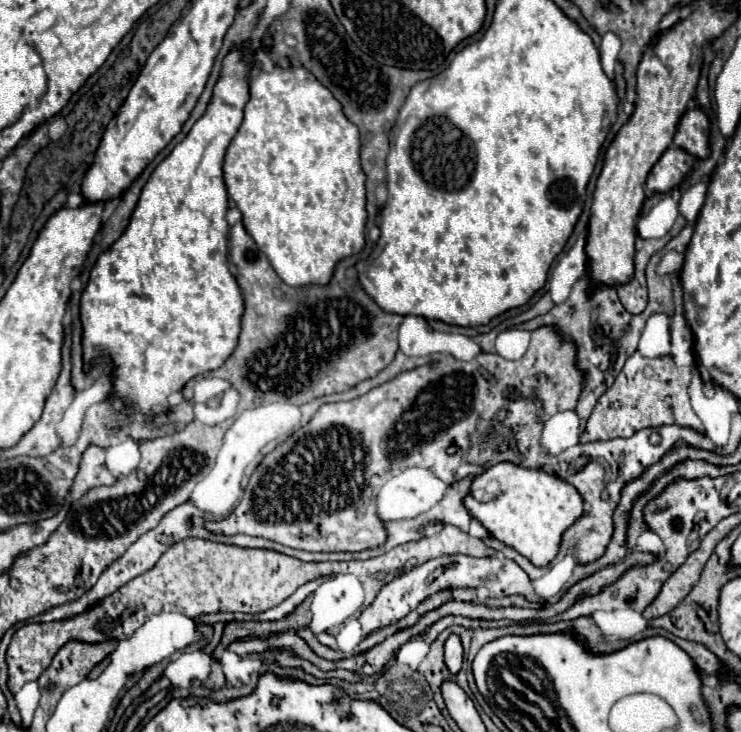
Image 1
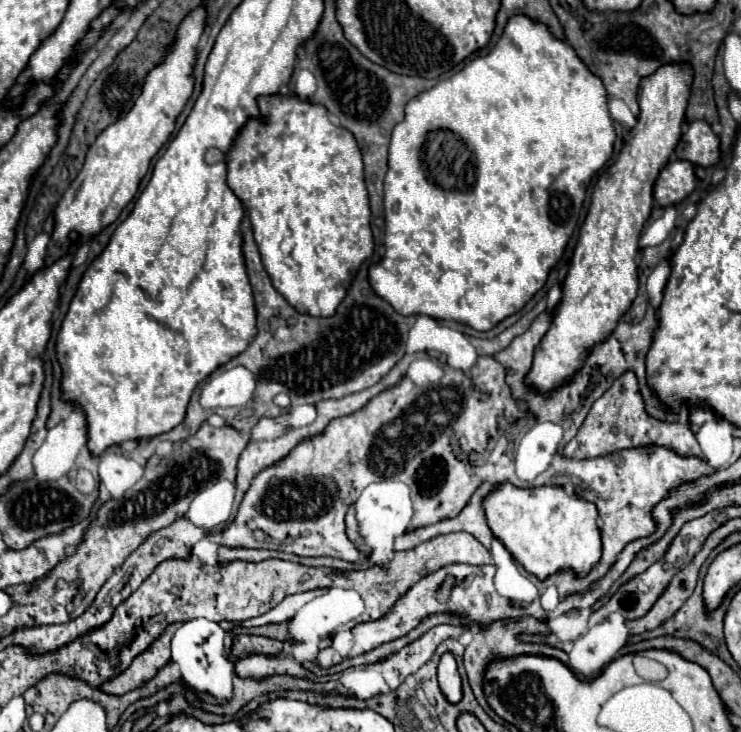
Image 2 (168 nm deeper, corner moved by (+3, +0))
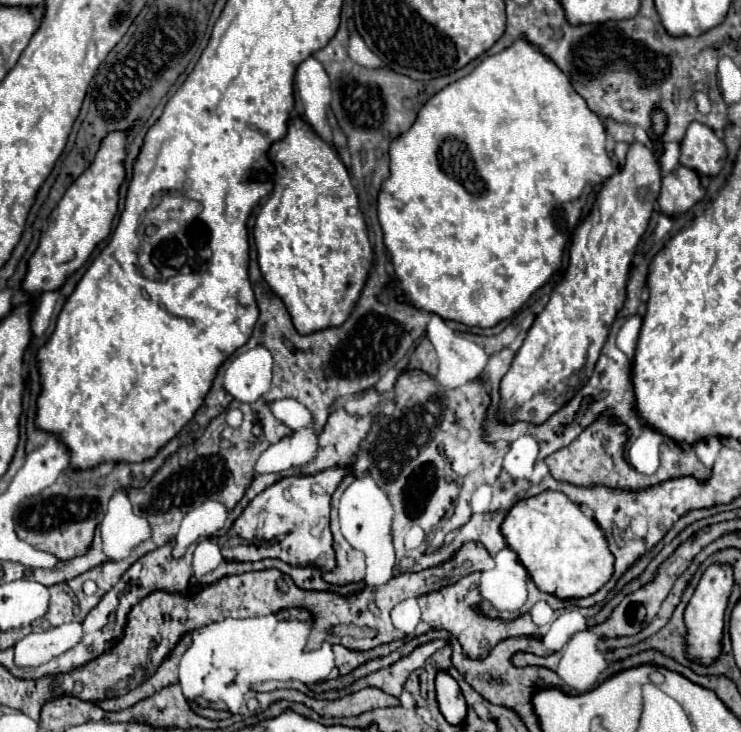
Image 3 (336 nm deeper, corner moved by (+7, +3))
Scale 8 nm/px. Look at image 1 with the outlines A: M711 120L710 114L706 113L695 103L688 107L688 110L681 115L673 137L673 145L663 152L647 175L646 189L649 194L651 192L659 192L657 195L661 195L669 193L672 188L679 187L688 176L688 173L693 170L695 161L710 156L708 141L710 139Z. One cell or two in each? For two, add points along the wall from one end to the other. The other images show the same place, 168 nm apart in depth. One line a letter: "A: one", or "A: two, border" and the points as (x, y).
A: two, border (673, 145), (687, 151), (695, 160)

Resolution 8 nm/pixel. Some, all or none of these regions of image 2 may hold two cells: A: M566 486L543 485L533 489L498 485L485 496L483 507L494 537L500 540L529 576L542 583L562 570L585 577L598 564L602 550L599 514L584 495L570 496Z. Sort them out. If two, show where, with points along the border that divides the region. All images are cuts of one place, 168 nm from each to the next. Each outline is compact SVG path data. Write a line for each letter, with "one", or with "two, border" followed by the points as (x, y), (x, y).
A: one

